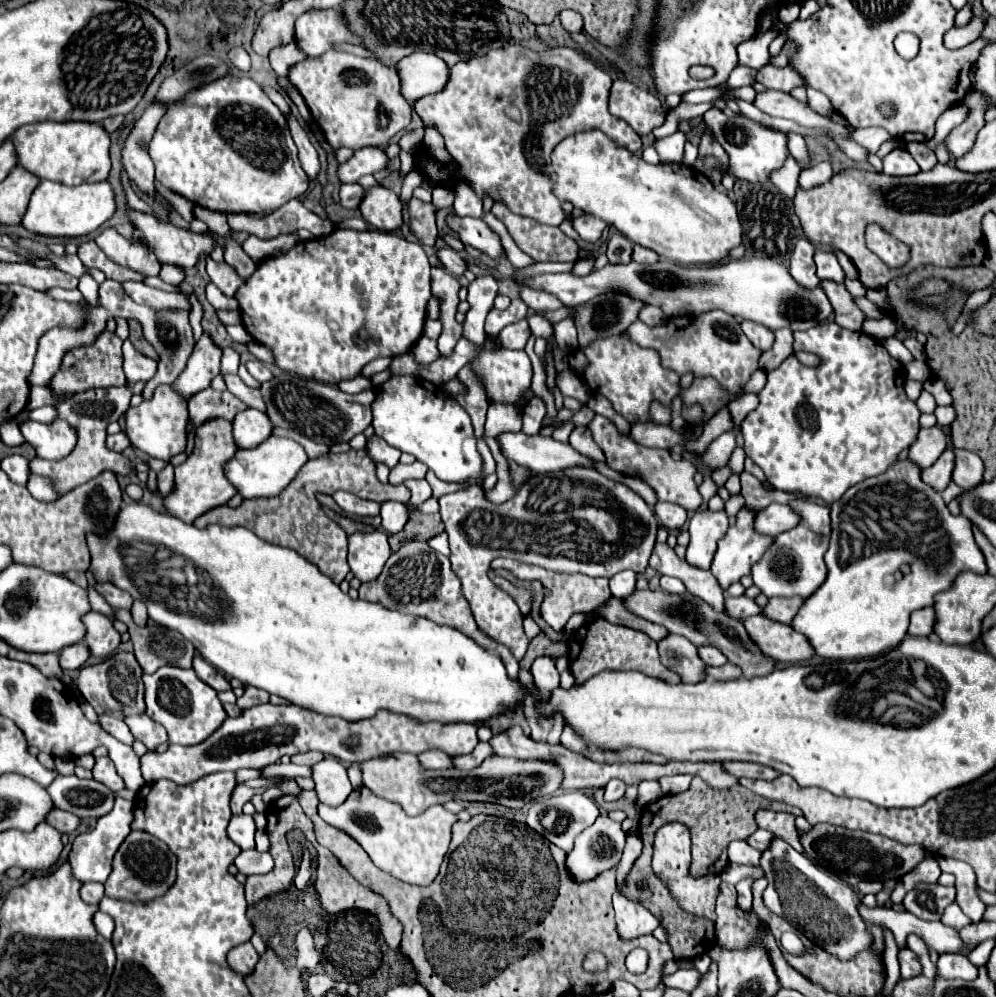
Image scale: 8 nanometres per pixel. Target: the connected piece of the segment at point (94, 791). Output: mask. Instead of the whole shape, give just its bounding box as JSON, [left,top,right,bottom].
[48,776,114,820]

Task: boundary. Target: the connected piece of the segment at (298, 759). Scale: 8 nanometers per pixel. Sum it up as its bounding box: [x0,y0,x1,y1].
[292,752,324,764]

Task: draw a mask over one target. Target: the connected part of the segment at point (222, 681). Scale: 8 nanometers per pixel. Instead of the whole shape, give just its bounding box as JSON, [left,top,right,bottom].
[192,656,230,690]

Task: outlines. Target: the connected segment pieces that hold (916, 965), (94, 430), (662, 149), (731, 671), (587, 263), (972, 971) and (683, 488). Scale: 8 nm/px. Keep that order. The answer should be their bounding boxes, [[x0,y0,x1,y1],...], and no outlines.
[[898,948,920,978],[30,386,136,496],[654,130,686,162],[706,662,742,680],[570,258,594,276],[936,954,978,980],[588,416,702,510]]

